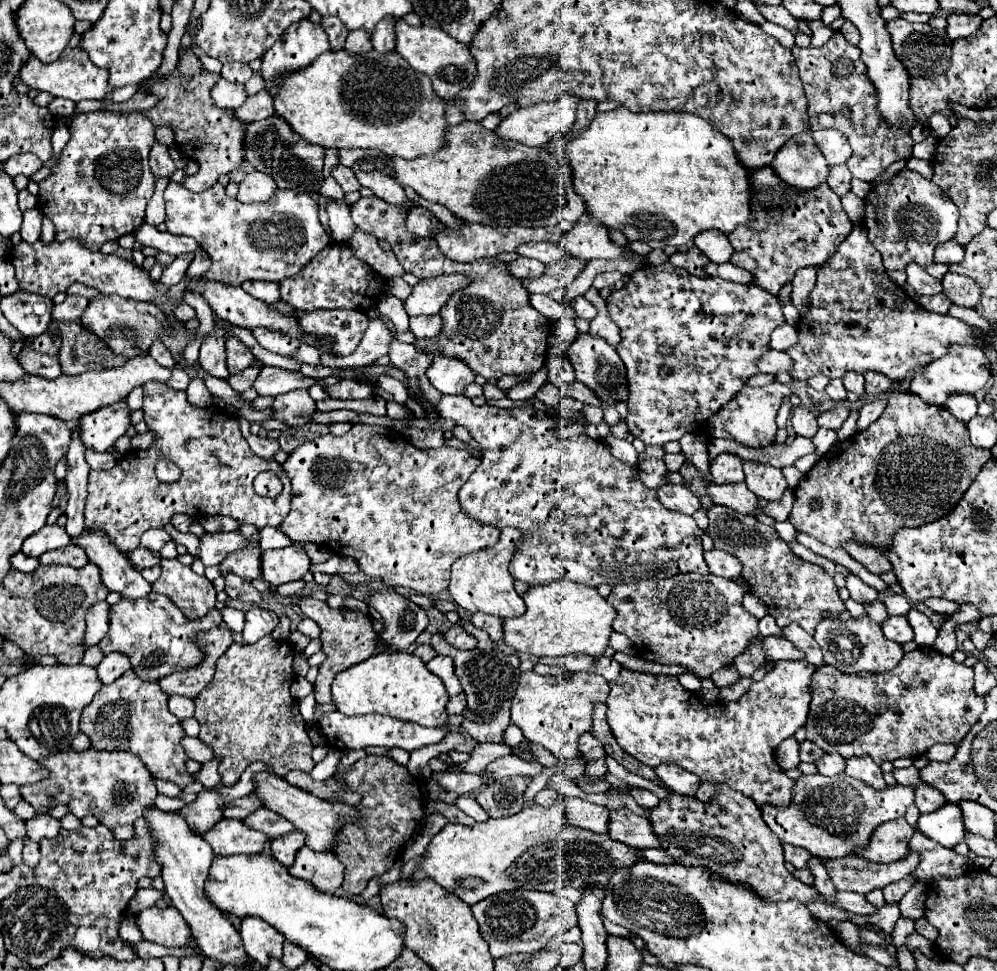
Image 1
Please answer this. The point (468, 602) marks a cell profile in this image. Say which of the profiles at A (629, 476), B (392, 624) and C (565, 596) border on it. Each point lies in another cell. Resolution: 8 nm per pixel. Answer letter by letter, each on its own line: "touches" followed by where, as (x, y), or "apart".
A: touches (516, 547)
B: apart
C: touches (517, 615)

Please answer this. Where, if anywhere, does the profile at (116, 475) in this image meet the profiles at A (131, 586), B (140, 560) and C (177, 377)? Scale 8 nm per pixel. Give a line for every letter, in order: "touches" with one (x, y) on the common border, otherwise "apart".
A: touches (108, 538)
B: touches (132, 549)
C: touches (173, 388)

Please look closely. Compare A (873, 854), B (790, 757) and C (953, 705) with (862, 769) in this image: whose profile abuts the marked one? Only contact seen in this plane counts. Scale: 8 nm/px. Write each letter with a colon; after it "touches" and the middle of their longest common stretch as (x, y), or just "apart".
A: apart
B: apart
C: touches (864, 755)

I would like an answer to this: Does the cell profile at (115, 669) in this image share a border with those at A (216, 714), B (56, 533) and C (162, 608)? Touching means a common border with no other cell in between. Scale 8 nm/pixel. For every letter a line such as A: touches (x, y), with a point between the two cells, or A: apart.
A: apart
B: apart
C: touches (122, 654)

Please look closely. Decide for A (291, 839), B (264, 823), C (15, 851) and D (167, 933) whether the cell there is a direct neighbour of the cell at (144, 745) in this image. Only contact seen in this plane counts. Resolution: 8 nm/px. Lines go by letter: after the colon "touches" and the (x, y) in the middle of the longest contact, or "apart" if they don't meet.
A: apart
B: apart
C: apart
D: apart

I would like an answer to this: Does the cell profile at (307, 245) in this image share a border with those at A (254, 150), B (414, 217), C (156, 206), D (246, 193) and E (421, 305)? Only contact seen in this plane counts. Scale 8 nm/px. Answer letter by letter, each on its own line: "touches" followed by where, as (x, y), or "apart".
A: touches (297, 190)
B: apart
C: touches (165, 201)
D: touches (257, 202)
E: apart

